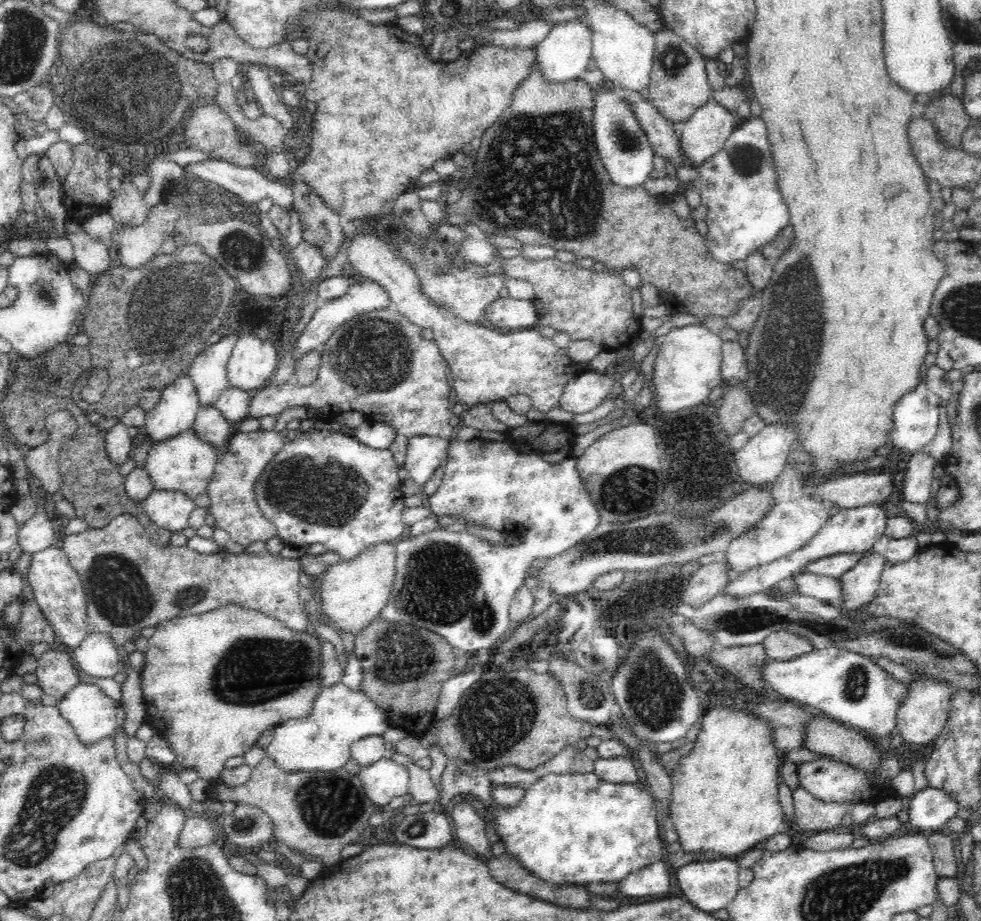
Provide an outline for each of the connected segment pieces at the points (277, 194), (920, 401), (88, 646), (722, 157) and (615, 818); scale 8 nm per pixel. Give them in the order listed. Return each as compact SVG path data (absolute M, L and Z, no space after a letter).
M205 159L201 163L189 163L183 167L183 174L188 178L201 179L203 182L215 182L220 188L225 188L247 203L258 203L262 198L272 198L273 204L290 210L293 206L293 192L290 184L280 182L279 180L270 180L262 170L261 165L257 166L238 166L230 164L225 160Z
M926 382L919 383L911 393L900 398L893 408L890 447L910 456L926 447L936 437L940 422L940 401L940 398L927 387Z
M88 633L73 649L72 660L82 674L112 678L121 670L119 648L108 633Z
M751 116L738 124L730 132L723 147L699 169L696 186L700 191L701 204L707 206L705 222L708 226L707 247L711 258L722 264L731 264L738 260L746 260L750 254L759 252L762 246L770 244L778 236L780 230L790 225L790 216L787 204L779 191L775 164L770 150L766 123L760 116Z
M590 772L587 774L548 774L548 776L540 778L532 787L526 788L523 800L520 800L516 806L505 808L493 802L486 803L486 806L492 811L488 814L492 828L500 836L500 841L506 845L508 854L516 856L516 859L520 860L520 866L523 866L526 870L530 870L532 874L535 874L538 878L542 878L546 882L571 883L576 886L586 886L586 884L590 884L591 882L620 882L620 880L624 880L626 876L636 872L636 870L640 870L644 866L650 866L654 862L664 860L665 848L662 838L660 838L660 832L658 831L656 802L654 801L645 781L638 780L636 783L612 784L605 782L600 776Z

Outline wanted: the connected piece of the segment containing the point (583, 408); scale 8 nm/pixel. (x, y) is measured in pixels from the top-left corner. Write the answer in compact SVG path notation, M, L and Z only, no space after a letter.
M586 371L569 380L560 396L560 406L573 414L590 412L617 391L612 376L595 371Z

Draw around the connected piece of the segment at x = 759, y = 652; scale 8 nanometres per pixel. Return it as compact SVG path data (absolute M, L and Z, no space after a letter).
M762 642L750 644L750 646L721 646L710 650L704 656L741 678L748 689L761 690L766 686L761 677L763 675L761 670L763 662L768 658Z

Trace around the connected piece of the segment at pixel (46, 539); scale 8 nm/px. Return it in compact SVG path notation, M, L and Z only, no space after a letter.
M38 509L32 518L19 527L18 545L30 555L50 548L54 544L54 538L59 536L54 523L45 510Z

